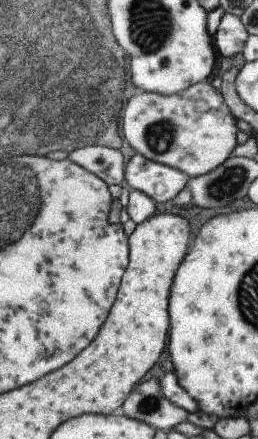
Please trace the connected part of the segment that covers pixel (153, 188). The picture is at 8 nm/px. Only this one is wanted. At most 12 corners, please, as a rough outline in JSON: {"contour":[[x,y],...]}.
{"contour":[[133,155],[123,177],[154,202],[171,201],[183,171]]}

